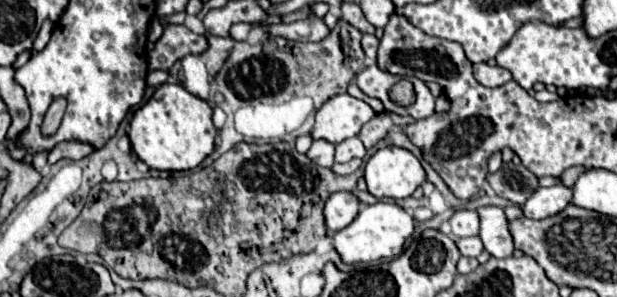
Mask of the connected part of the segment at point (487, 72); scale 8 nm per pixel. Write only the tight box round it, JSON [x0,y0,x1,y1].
[474,63,512,87]

